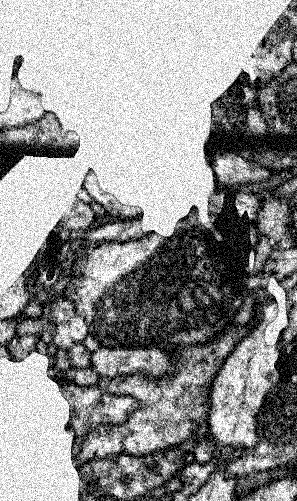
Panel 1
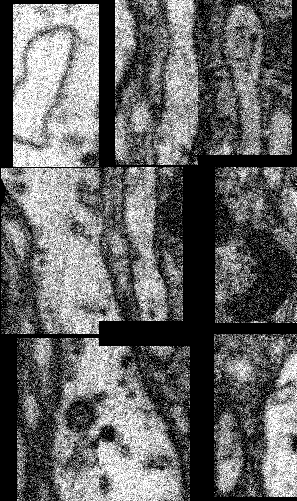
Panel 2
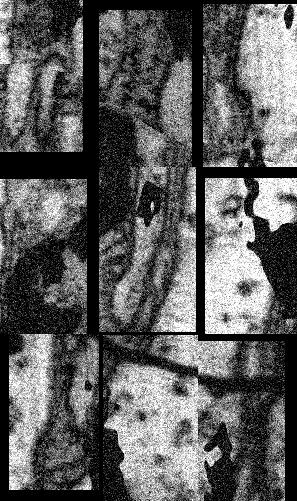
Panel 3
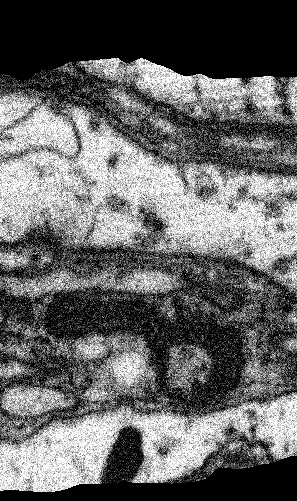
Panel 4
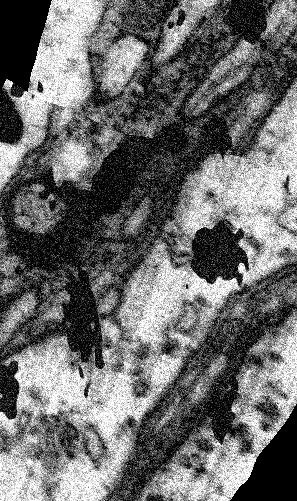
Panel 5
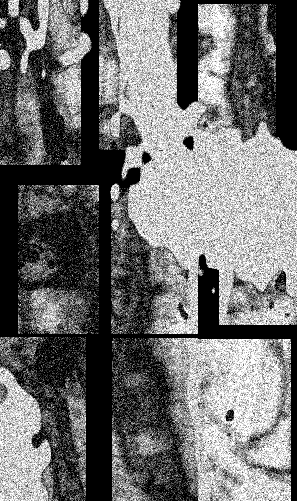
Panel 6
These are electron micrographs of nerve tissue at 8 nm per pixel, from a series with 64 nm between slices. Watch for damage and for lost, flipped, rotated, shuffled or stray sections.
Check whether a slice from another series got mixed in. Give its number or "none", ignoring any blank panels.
1

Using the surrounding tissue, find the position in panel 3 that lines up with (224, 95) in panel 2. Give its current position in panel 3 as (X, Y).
(117, 99)

